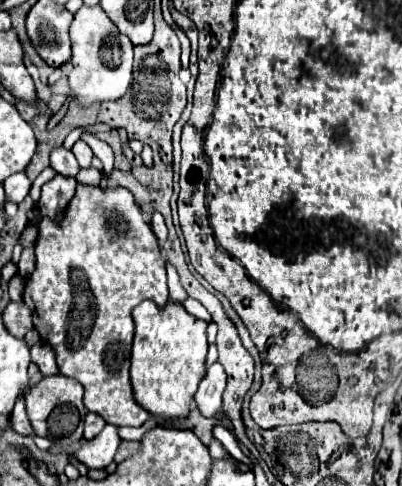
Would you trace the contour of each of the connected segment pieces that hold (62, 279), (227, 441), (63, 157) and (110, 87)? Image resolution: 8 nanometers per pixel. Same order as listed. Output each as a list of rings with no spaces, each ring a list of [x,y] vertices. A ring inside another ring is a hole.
[[[77,183],[77,191],[75,197],[67,203],[67,209],[63,211],[61,219],[51,219],[51,217],[43,217],[39,223],[39,237],[35,243],[35,269],[33,273],[27,277],[25,283],[25,291],[23,291],[23,301],[25,305],[33,311],[33,325],[39,331],[41,339],[47,341],[57,357],[57,367],[59,373],[65,377],[71,377],[75,381],[79,381],[85,389],[85,407],[97,415],[101,415],[107,423],[115,423],[115,425],[131,425],[131,427],[141,427],[147,419],[151,419],[153,415],[145,409],[139,407],[139,403],[133,397],[133,387],[131,387],[131,377],[129,377],[129,355],[131,355],[131,341],[133,341],[133,319],[131,319],[131,309],[135,305],[139,305],[145,299],[155,301],[157,305],[163,305],[167,301],[167,277],[165,277],[165,261],[161,257],[161,247],[157,243],[155,233],[151,231],[151,225],[145,221],[143,211],[137,207],[135,197],[129,189],[125,187],[115,187],[115,189],[103,189],[103,187],[93,187],[93,185],[83,185]]]
[[[216,426],[213,429],[214,437],[219,440],[228,453],[237,459],[239,462],[244,463],[249,466],[250,470],[253,469],[252,460],[245,456],[242,450],[240,449],[237,440],[234,435],[229,431],[229,429],[223,426]]]
[[[55,147],[51,151],[51,167],[57,173],[71,175],[71,177],[75,177],[77,171],[79,171],[79,163],[77,163],[75,155],[69,149],[65,149],[65,147]]]
[[[81,7],[75,13],[71,23],[71,61],[69,61],[69,87],[73,91],[73,99],[81,109],[87,109],[95,103],[117,101],[125,95],[131,73],[133,73],[133,45],[127,35],[119,33],[105,11],[95,7]]]

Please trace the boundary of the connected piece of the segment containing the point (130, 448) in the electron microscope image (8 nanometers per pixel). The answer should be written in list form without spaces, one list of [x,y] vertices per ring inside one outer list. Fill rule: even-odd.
[[[123,441],[123,443],[119,445],[119,449],[117,449],[115,461],[117,461],[117,463],[121,463],[121,461],[129,459],[131,455],[135,455],[135,453],[139,451],[139,447],[141,447],[141,443],[139,443],[139,441]]]

